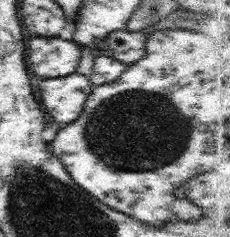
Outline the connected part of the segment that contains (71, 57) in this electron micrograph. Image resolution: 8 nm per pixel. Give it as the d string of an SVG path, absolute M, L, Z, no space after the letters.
M34 35L29 41L27 63L44 79L67 76L76 72L83 49L73 40Z

